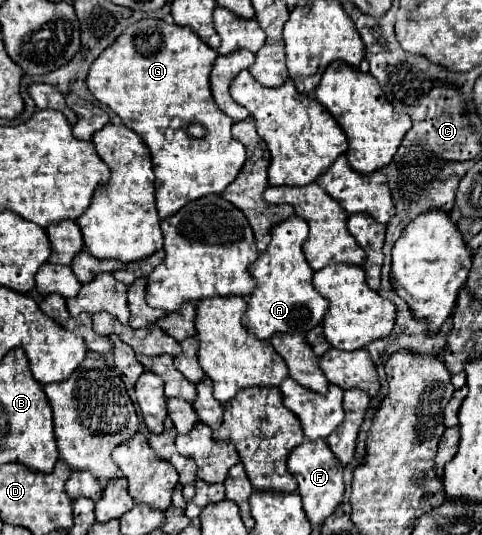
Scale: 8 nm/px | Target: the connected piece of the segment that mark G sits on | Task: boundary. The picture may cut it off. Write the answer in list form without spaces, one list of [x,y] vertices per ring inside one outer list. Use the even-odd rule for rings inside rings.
[[[142,19],[130,25],[98,59],[90,65],[88,87],[90,93],[104,105],[108,105],[126,127],[138,133],[150,149],[152,165],[156,173],[156,205],[158,215],[170,217],[186,203],[204,195],[222,193],[240,173],[246,151],[240,141],[230,133],[232,119],[224,115],[212,99],[208,75],[218,53],[210,49],[190,27],[170,25],[160,19]],[[172,119],[180,119],[180,127],[170,127]]]

